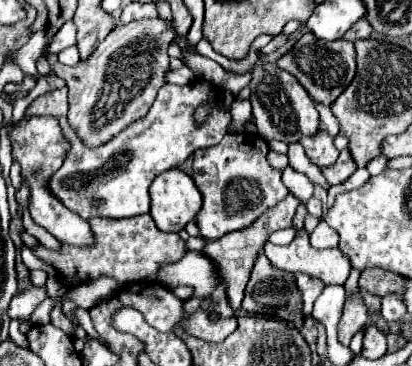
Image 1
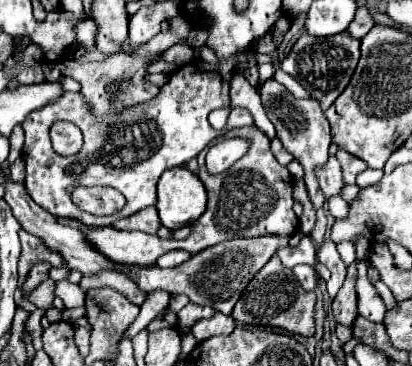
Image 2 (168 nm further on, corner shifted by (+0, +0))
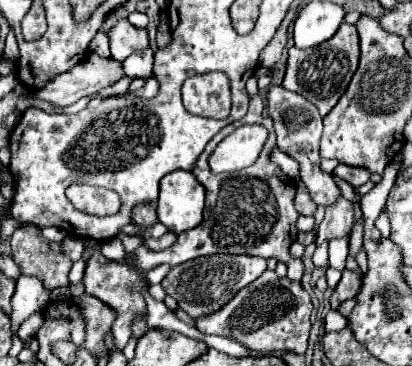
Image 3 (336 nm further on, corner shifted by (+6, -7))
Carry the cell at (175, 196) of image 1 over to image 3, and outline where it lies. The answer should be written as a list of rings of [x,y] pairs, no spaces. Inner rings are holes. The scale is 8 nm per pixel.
[[[172,171],[160,179],[158,221],[174,235],[194,229],[202,221],[204,187],[190,171]]]

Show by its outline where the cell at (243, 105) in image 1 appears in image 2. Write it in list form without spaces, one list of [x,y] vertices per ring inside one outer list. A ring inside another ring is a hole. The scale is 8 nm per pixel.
[[[236,74],[232,78],[232,88],[230,88],[230,98],[232,98],[232,104],[234,106],[242,106],[242,108],[248,108],[254,123],[260,128],[267,136],[272,140],[276,136],[274,125],[266,116],[264,112],[264,106],[260,102],[260,94],[258,90],[242,76],[242,74]]]

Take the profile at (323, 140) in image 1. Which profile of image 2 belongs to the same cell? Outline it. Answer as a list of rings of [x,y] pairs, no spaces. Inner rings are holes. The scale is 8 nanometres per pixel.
[[[336,156],[328,158],[326,168],[318,168],[318,182],[320,182],[320,188],[326,196],[326,200],[332,196],[338,196],[342,192],[342,188],[346,184],[342,180],[342,172],[340,172],[340,164],[338,164]]]

